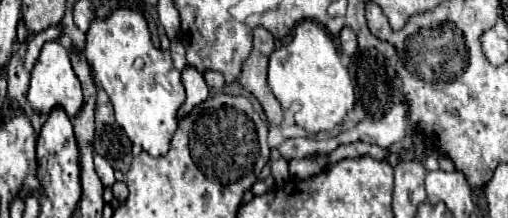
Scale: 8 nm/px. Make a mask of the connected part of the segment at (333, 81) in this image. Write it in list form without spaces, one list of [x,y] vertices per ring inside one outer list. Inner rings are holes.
[[[301,21],[287,45],[269,57],[269,87],[283,109],[299,103],[295,123],[309,133],[331,131],[341,125],[347,111],[355,105],[355,89],[347,67],[341,63],[337,47],[327,29],[317,21]]]

